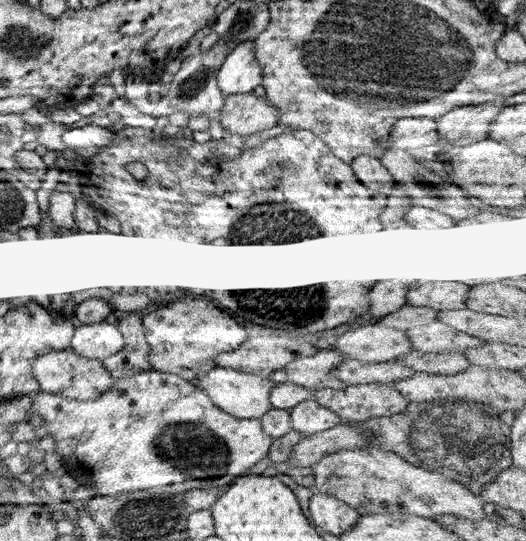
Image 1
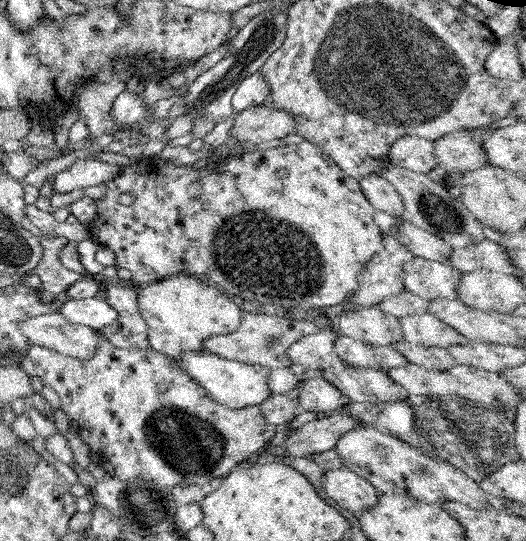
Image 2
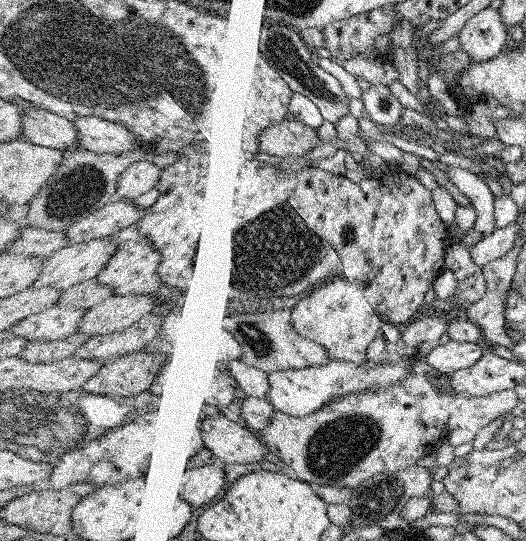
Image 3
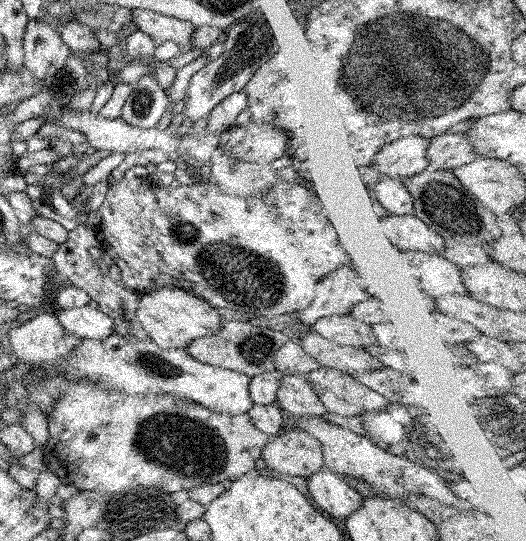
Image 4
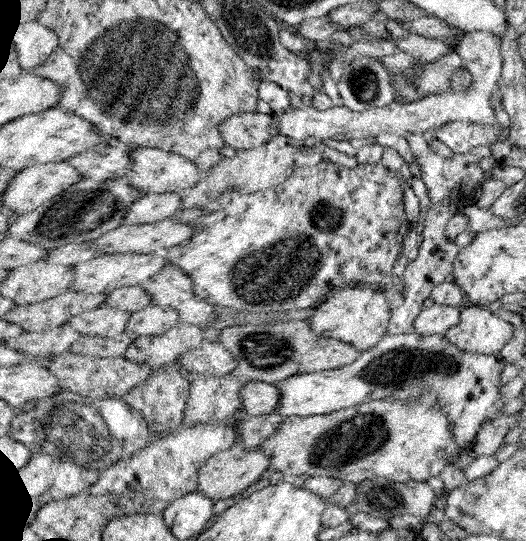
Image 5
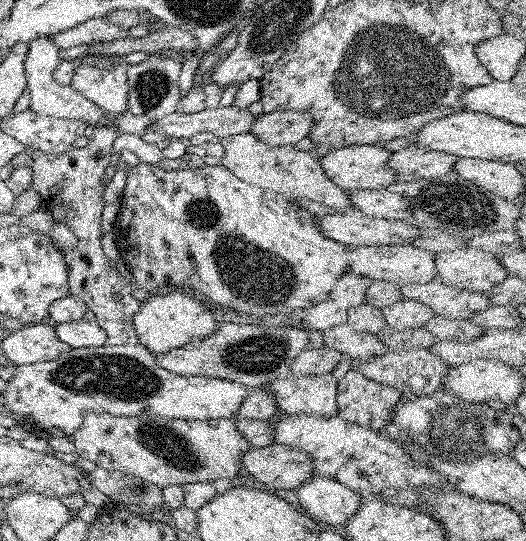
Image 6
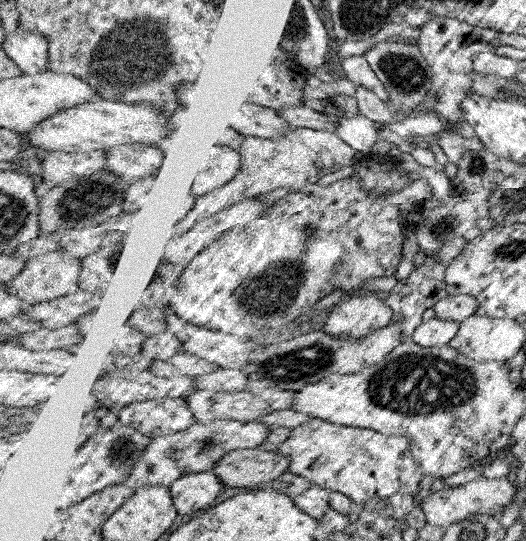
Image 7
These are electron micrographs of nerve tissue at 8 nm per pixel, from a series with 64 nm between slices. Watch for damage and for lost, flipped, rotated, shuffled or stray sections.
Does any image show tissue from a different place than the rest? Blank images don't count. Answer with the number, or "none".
none

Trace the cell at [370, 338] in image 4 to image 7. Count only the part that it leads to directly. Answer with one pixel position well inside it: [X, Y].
[162, 346]

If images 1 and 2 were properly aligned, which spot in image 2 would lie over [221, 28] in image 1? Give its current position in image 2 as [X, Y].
[240, 46]

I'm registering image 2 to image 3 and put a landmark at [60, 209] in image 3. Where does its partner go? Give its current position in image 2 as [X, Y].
[455, 229]

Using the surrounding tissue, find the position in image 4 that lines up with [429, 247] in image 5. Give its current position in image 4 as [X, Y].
[84, 254]

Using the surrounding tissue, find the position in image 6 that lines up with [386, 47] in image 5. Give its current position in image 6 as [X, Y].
[127, 56]

